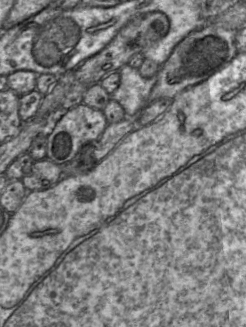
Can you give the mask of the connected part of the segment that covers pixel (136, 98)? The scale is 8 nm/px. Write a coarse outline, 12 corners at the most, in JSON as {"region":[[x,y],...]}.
{"region":[[126,64],[120,85],[110,94],[127,117],[136,118],[148,104],[157,74],[143,77]]}

